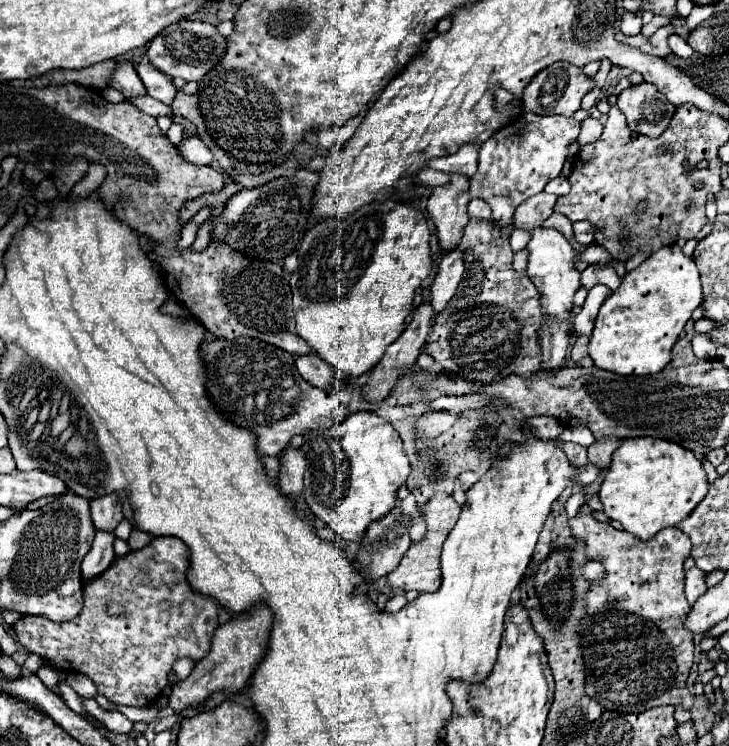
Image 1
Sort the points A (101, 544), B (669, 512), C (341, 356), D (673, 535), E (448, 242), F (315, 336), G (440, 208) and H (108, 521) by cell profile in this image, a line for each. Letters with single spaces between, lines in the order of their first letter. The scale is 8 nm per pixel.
A
B
C F
D
E G
H

